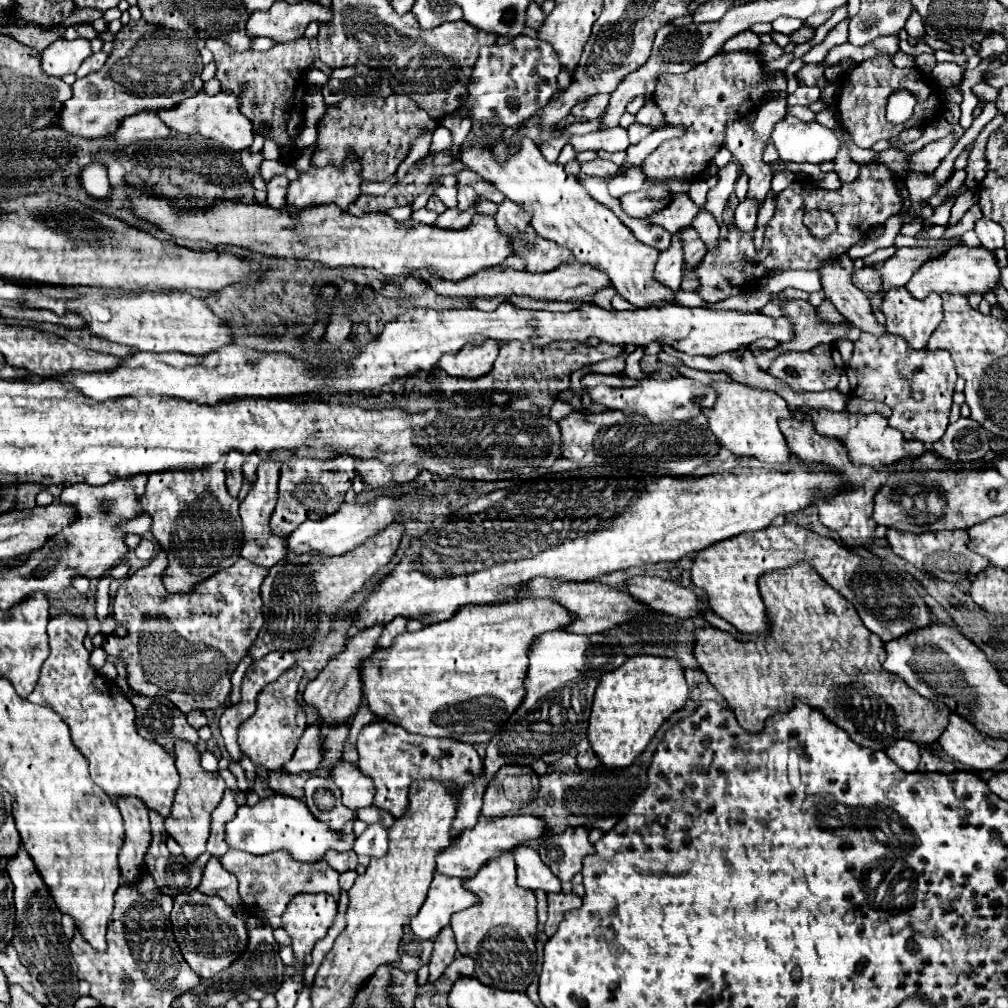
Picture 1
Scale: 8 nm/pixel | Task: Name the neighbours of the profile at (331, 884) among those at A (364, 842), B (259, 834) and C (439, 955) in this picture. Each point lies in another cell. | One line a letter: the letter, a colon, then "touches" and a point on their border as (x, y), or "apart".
A: apart
B: touches (276, 850)
C: apart

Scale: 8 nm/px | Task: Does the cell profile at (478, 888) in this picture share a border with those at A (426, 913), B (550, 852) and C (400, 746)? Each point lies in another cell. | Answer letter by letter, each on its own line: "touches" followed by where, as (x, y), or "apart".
A: touches (468, 906)
B: apart
C: apart

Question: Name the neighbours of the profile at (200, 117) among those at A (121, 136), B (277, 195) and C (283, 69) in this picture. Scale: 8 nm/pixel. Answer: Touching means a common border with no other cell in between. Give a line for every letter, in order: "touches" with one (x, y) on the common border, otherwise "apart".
A: touches (163, 122)
B: apart
C: touches (240, 108)

